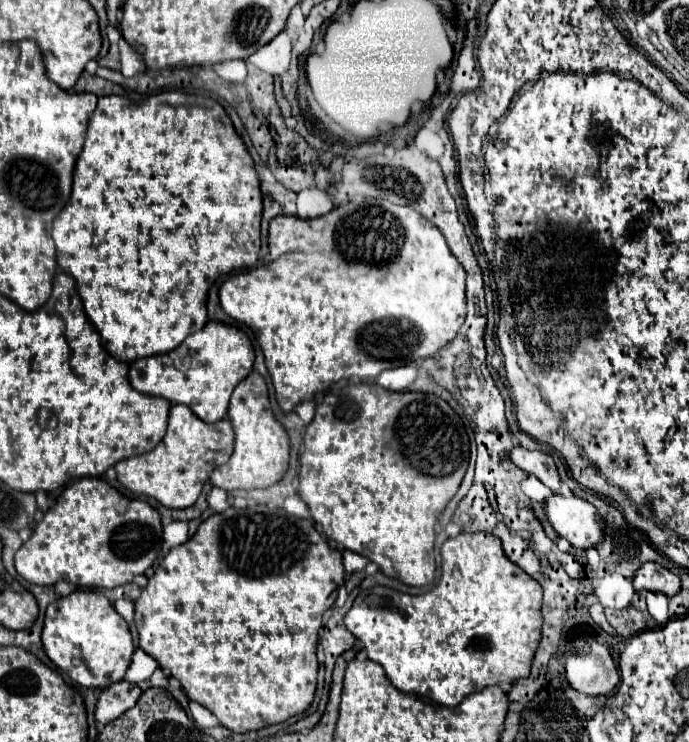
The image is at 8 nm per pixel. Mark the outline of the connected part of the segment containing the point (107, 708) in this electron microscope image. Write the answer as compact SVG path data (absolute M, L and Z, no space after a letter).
M121 680L121 682L115 682L111 684L109 688L105 688L95 704L95 722L99 724L107 724L107 722L113 722L115 718L119 718L125 710L133 708L135 702L139 700L141 696L141 688L127 682L127 680Z

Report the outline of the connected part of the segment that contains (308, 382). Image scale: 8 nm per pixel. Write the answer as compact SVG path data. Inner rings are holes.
M363 200L355 204L337 206L329 214L323 214L313 220L301 220L297 216L277 216L269 222L267 244L269 244L269 254L261 262L257 262L253 268L233 272L221 284L219 304L233 320L247 326L255 334L257 344L263 350L265 366L269 370L271 382L275 386L277 404L283 412L291 412L297 404L305 400L313 400L317 392L325 392L331 384L339 380L347 380L347 378L373 380L387 368L407 366L415 360L433 356L437 350L441 350L445 344L449 344L455 338L461 322L465 320L465 270L459 266L455 256L447 248L441 232L431 222L425 222L409 206L397 206L391 204L389 200Z

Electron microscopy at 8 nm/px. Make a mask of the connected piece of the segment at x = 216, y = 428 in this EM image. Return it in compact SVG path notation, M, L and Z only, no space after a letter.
M173 404L169 410L169 426L163 440L145 454L121 460L115 466L117 480L137 496L149 496L167 508L179 510L191 506L203 490L203 482L215 470L229 460L233 452L233 428L227 420L215 424L201 422L189 408Z

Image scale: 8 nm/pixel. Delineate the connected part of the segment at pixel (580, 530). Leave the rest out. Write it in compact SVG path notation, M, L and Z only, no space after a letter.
M553 492L545 500L545 514L555 532L569 540L575 548L589 548L601 540L603 526L597 510L575 494L563 496Z

